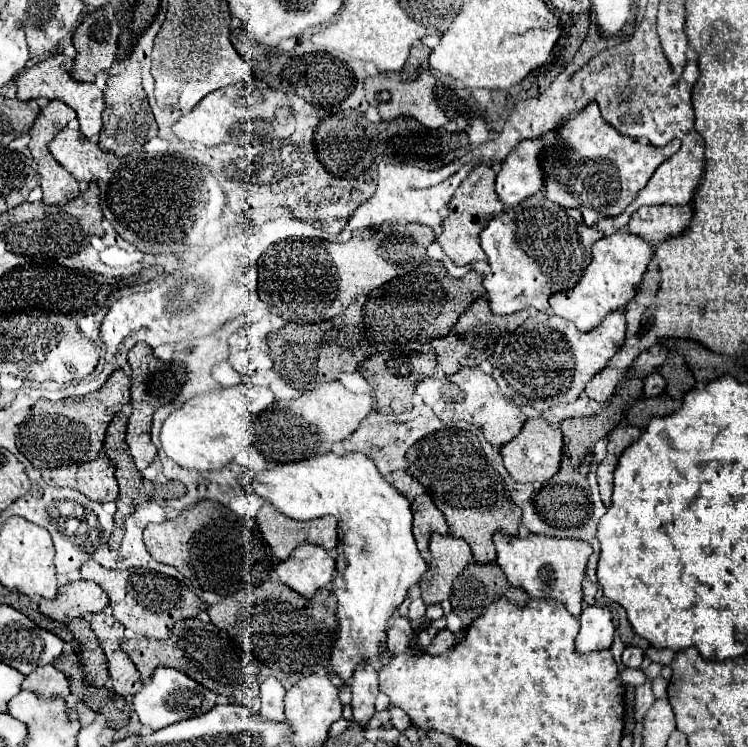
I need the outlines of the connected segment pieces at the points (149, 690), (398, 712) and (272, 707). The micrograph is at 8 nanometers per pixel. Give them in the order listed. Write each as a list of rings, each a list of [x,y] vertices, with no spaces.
[[[158,667],[152,677],[150,683],[146,683],[134,697],[134,711],[138,713],[142,725],[150,727],[152,731],[164,729],[172,723],[178,723],[182,719],[190,719],[190,717],[198,717],[208,713],[214,705],[216,705],[216,693],[202,687],[200,683],[196,683],[194,679],[190,679],[188,675],[184,675],[182,671],[170,669],[170,667]]]
[[[390,705],[390,707],[388,707],[388,713],[390,713],[392,725],[394,725],[398,731],[404,731],[404,729],[410,725],[410,717],[408,717],[400,707]]]
[[[266,679],[260,685],[262,699],[262,715],[272,721],[284,721],[284,693],[286,689],[278,679]]]

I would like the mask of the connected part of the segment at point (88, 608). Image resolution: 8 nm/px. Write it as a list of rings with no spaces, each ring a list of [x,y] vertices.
[[[72,581],[58,589],[56,599],[38,601],[40,613],[58,623],[68,623],[74,617],[104,611],[106,607],[108,607],[108,595],[102,591],[102,587],[88,581]]]

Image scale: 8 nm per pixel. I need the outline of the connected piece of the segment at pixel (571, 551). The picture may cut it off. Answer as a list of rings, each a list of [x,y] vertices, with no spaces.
[[[504,533],[494,535],[494,545],[496,545],[496,563],[502,567],[506,579],[514,587],[522,587],[530,597],[546,597],[546,599],[556,599],[566,605],[566,609],[578,617],[582,611],[582,579],[586,575],[586,565],[592,555],[592,545],[588,541],[580,539],[568,539],[568,537],[550,537],[550,535],[536,535],[530,533],[526,537],[510,537]]]

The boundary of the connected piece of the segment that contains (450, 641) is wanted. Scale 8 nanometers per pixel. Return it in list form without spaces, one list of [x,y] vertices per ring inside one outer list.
[[[440,629],[436,633],[436,637],[432,639],[432,643],[436,643],[436,655],[444,653],[444,651],[448,651],[454,645],[454,635],[448,629]]]

